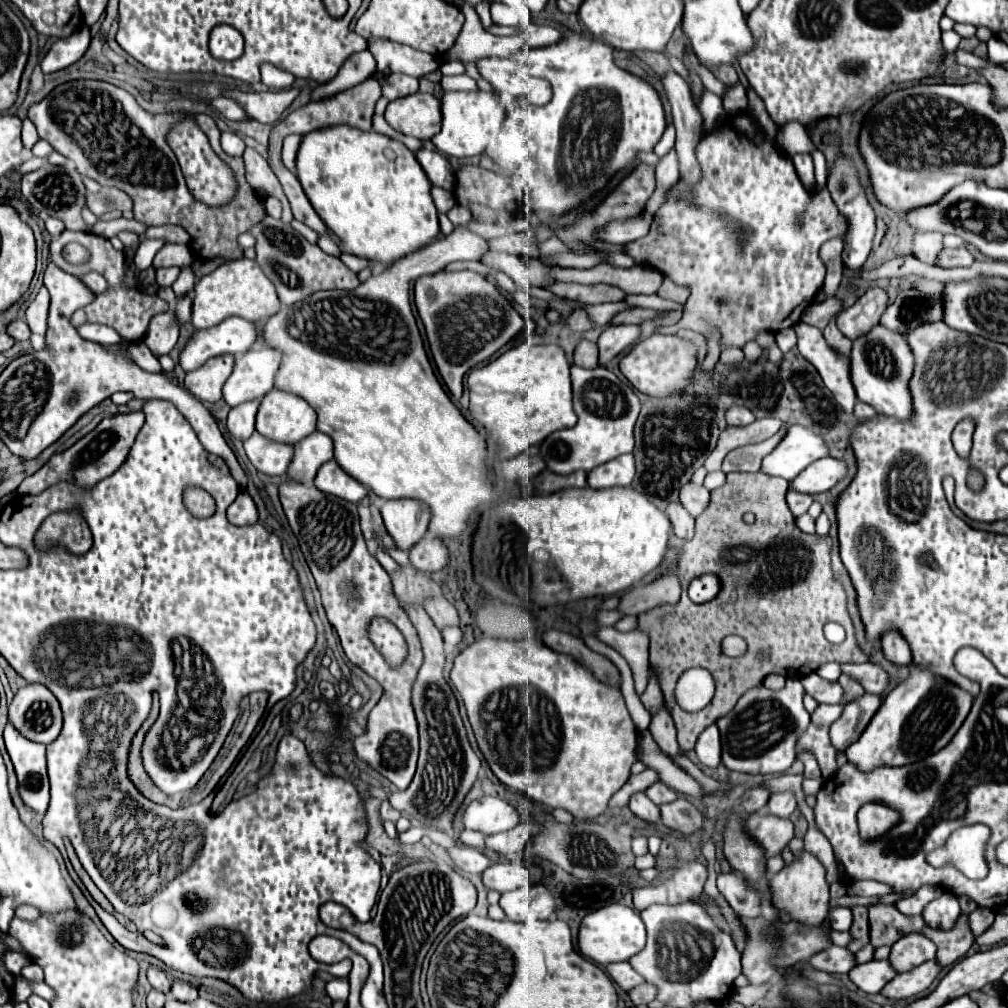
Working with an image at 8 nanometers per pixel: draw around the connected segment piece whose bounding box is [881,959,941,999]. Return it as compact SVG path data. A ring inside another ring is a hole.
M931 959L931 961L911 969L911 973L899 973L893 981L889 981L883 987L881 993L891 999L905 999L905 997L917 995L917 993L925 991L939 973L941 973L939 961Z

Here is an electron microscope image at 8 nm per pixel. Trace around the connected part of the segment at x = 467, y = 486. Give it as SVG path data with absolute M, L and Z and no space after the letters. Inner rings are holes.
M459 225L451 235L395 261L387 271L371 275L357 289L317 291L269 317L263 329L267 345L283 351L275 387L303 397L317 411L317 429L333 439L335 461L341 469L383 499L417 499L429 505L429 533L441 541L461 539L469 517L497 501L499 489L487 479L487 441L451 403L433 373L407 299L407 287L411 279L443 271L453 261L481 259L485 253L487 241Z

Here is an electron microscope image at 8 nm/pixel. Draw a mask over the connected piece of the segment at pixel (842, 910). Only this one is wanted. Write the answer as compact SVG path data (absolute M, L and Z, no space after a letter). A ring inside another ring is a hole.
M831 907L829 925L833 931L849 931L851 929L851 909L849 907Z

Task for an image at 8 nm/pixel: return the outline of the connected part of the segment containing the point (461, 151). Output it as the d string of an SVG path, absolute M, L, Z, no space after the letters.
M449 91L441 97L441 113L443 113L443 127L441 131L431 139L439 153L449 157L475 157L481 155L491 139L503 123L505 111L497 99L495 93L485 91Z

